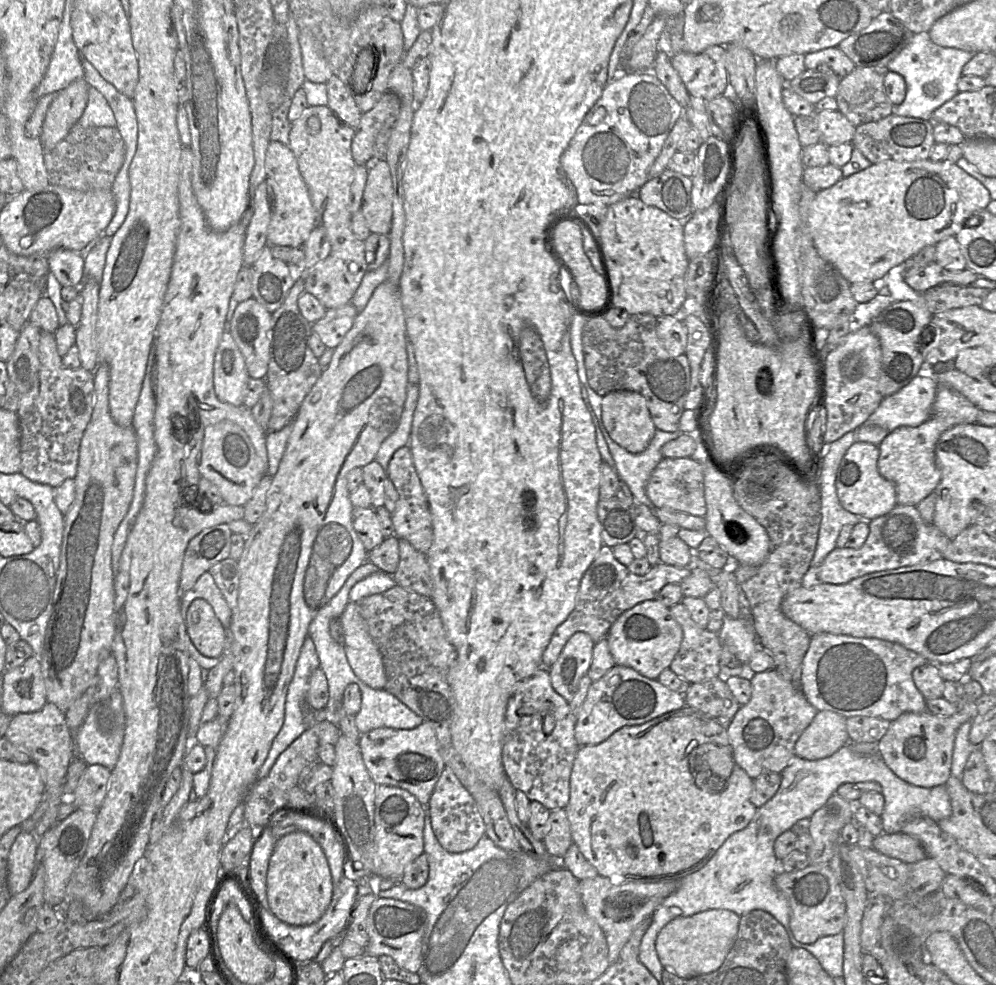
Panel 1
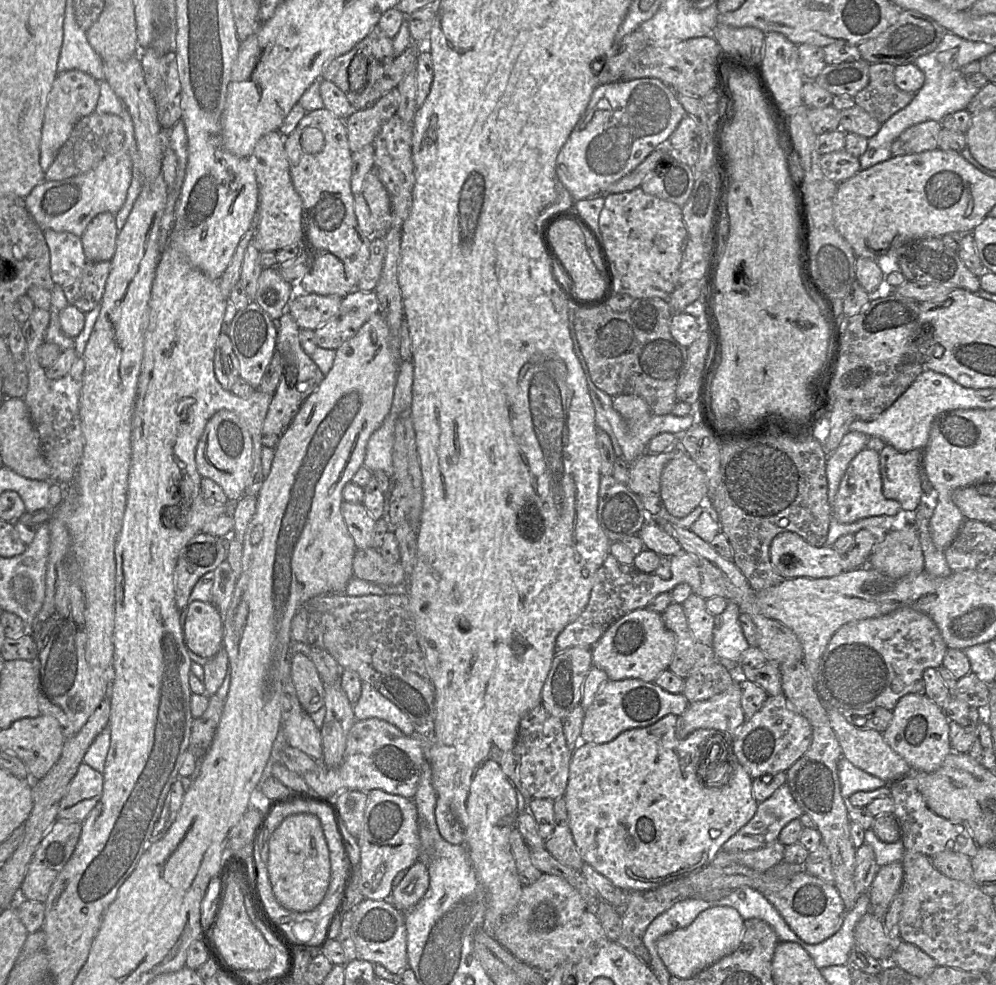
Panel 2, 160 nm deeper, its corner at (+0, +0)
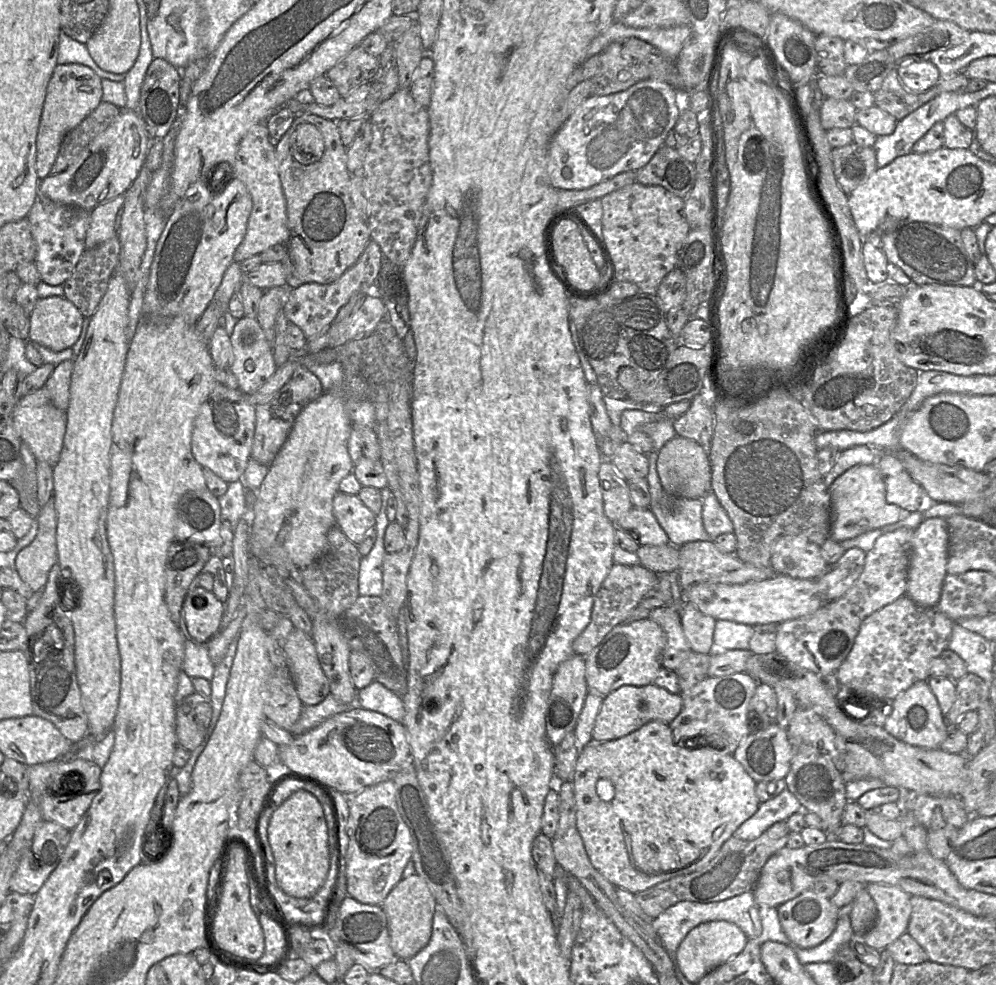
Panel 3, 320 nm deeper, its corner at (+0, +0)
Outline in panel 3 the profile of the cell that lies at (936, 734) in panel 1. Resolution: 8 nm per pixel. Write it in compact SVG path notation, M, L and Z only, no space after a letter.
M918 681L901 692L888 708L883 728L896 739L921 748L937 749L946 738L948 723L945 721L935 695L927 681Z

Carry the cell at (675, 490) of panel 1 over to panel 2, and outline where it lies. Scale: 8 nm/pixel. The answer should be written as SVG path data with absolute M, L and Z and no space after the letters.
M670 449L660 454L640 456L629 467L629 489L639 496L659 494L662 470L676 455L677 449Z

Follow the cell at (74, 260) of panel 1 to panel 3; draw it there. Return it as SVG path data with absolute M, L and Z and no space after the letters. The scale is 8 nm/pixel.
M38 187L35 203L26 218L36 243L35 264L43 282L53 286L63 286L71 277L86 249L85 238L90 224L90 215L91 211L52 201Z

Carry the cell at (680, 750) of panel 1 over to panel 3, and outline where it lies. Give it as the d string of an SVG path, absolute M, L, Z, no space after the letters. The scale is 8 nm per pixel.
M654 720L616 740L605 742L591 740L579 752L571 779L574 784L577 829L592 865L616 887L637 894L676 876L700 869L714 858L723 843L734 834L736 829L757 811L760 802L755 793L756 782L743 766L731 754L710 748L706 742L702 742L702 738L696 738L701 740L688 742L691 745L675 743L669 724Z

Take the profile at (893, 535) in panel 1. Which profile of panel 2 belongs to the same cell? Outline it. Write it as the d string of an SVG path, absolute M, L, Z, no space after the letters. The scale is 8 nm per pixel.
M786 531L778 534L771 542L770 562L774 569L784 578L830 578L845 571L850 571L845 556L837 552L832 546L814 547L803 540L798 534Z

